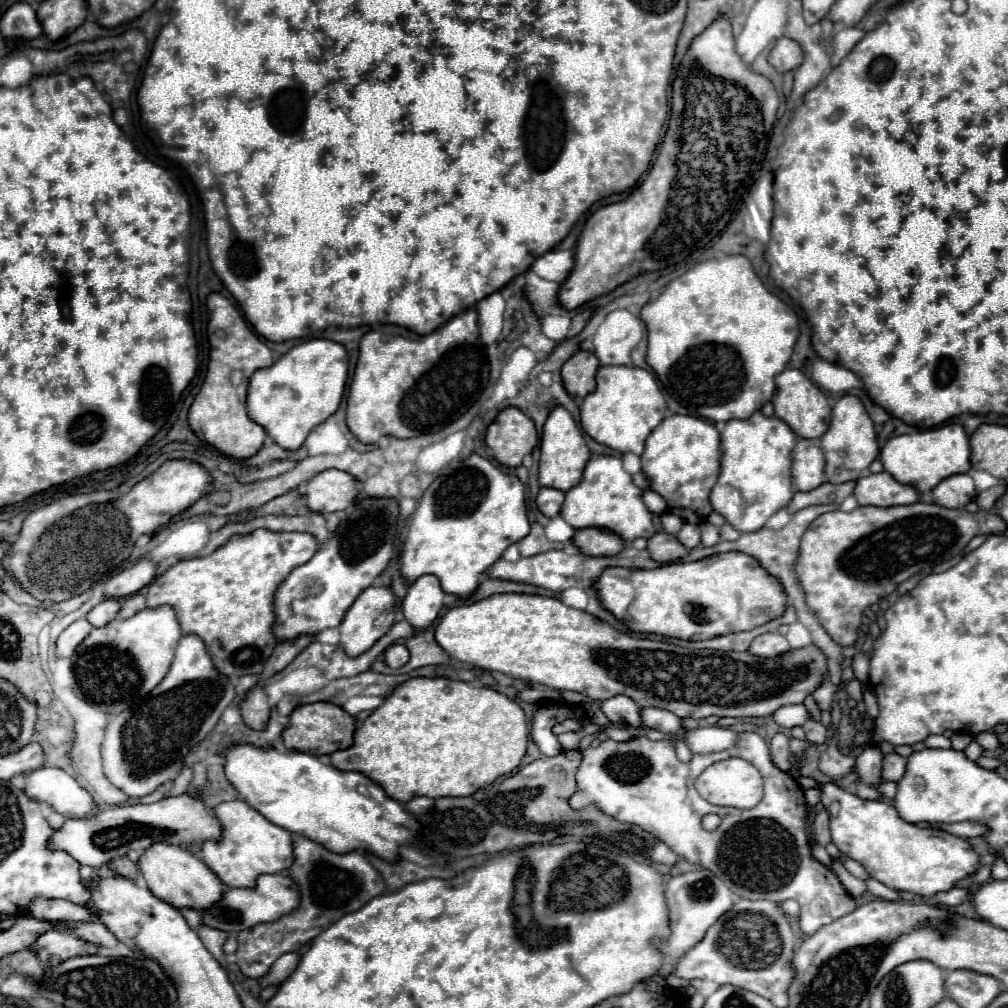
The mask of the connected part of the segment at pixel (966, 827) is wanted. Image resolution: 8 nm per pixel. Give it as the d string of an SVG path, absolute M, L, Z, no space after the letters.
M933 823L931 827L933 827L933 829L947 831L947 833L953 833L953 835L963 837L963 839L969 839L969 837L981 837L981 835L985 833L985 827L973 825L973 823L953 823L953 825L947 825L947 823Z

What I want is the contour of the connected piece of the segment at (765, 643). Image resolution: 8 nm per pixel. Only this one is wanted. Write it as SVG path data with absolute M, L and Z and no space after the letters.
M779 633L759 635L749 645L749 653L757 655L757 657L779 657L781 653L789 653L789 649L791 649L791 645Z

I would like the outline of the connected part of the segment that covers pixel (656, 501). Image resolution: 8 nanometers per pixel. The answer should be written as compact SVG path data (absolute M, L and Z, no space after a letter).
M647 489L647 491L643 493L643 501L645 501L645 505L649 507L651 513L661 515L661 513L665 513L665 509L667 509L665 499L663 499L659 493L653 493L653 489Z

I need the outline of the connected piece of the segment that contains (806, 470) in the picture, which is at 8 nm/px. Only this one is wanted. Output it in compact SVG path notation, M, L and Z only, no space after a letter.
M799 439L793 449L793 485L797 491L811 491L823 483L825 459L819 441Z

